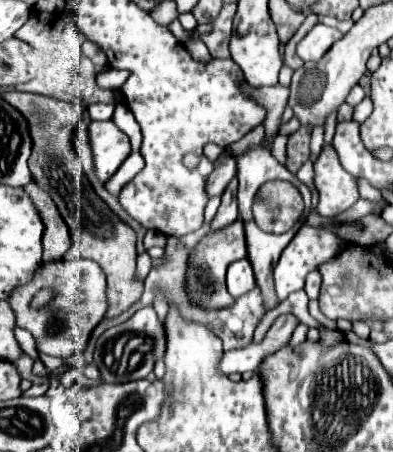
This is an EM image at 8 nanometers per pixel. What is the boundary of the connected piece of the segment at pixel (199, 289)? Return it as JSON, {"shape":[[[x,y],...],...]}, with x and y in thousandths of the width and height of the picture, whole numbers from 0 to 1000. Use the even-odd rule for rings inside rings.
{"shape":[[[601,487],[595,496],[529,513],[499,549],[478,566],[478,602],[473,602],[473,646],[483,664],[519,686],[560,686],[595,677],[595,659],[575,642],[575,593],[595,575],[626,571],[626,531],[621,531],[621,496]]]}

